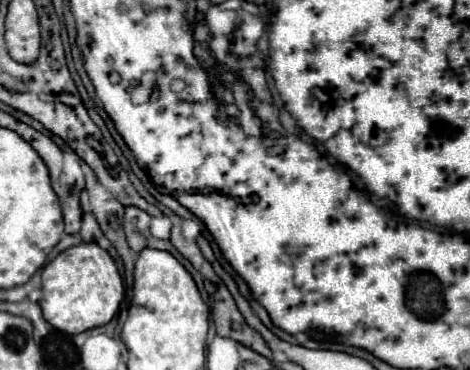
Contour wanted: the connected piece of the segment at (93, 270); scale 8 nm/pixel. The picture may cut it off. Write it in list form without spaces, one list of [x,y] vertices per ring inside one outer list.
[[[81,243],[59,253],[51,263],[45,265],[41,283],[43,297],[39,305],[43,309],[45,321],[69,335],[107,325],[113,315],[119,312],[119,303],[125,293],[123,279],[117,271],[115,261],[97,243]]]

